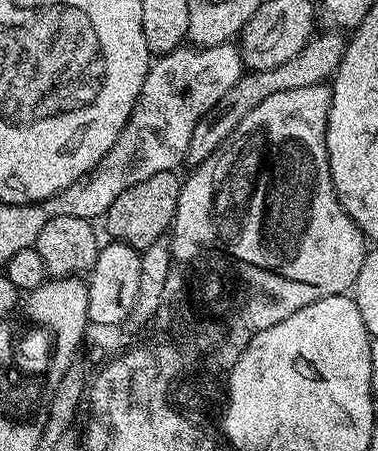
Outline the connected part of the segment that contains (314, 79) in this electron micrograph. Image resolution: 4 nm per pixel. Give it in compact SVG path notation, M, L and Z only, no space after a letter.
M319 33L311 38L310 43L302 51L296 56L292 56L292 60L288 60L288 64L284 64L280 68L245 73L240 81L225 93L221 101L201 118L200 123L196 124L189 141L186 162L196 168L208 156L212 156L212 153L216 152L230 138L240 121L244 120L244 117L248 116L248 113L252 112L261 101L275 95L276 92L284 92L292 88L312 88L329 83L344 60L348 41L345 33L330 33L334 34Z

